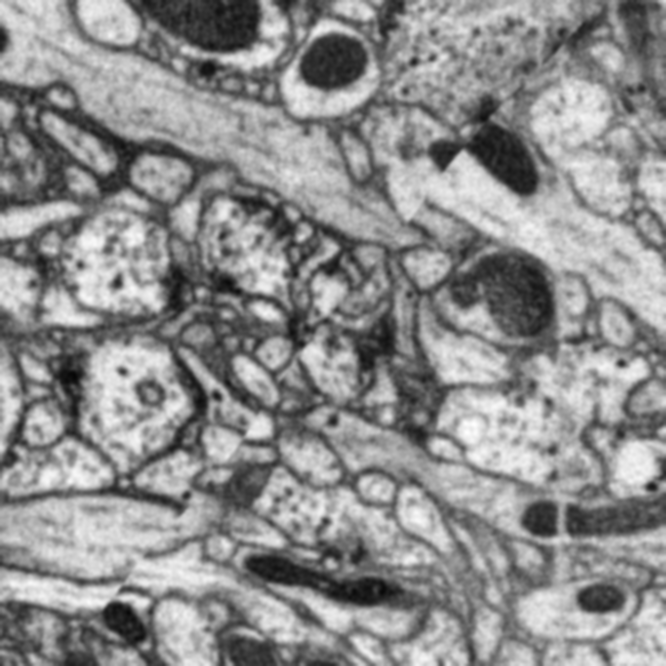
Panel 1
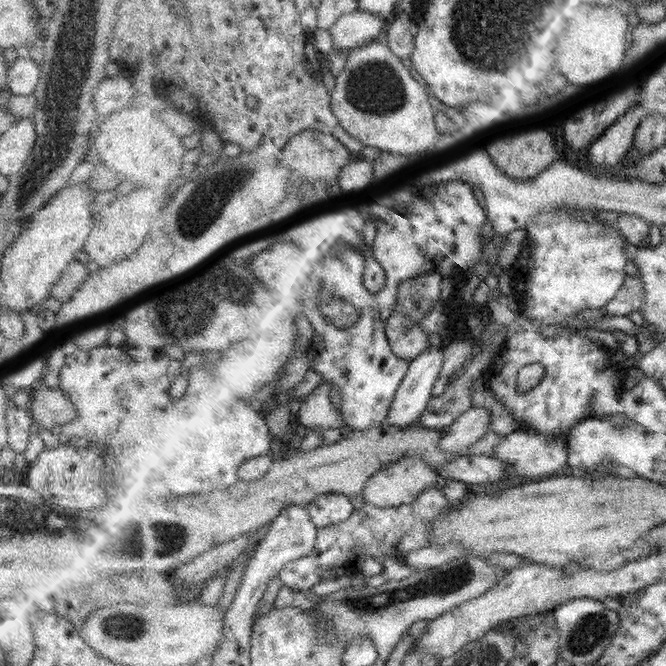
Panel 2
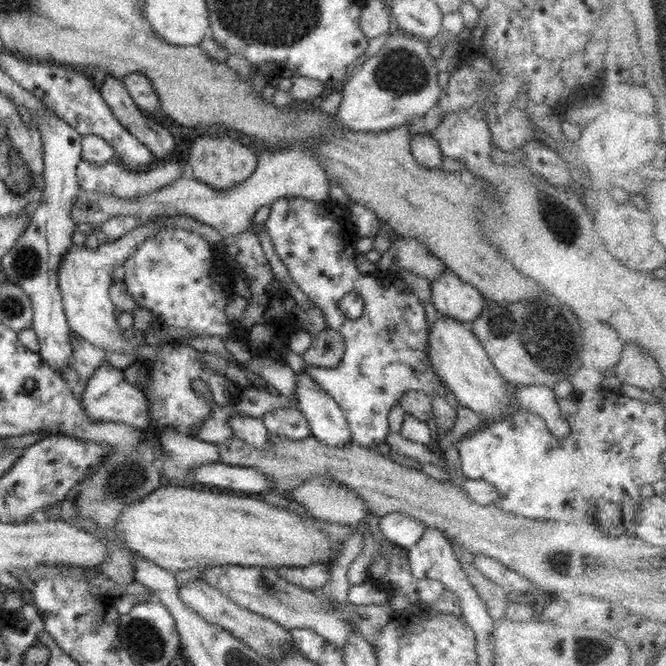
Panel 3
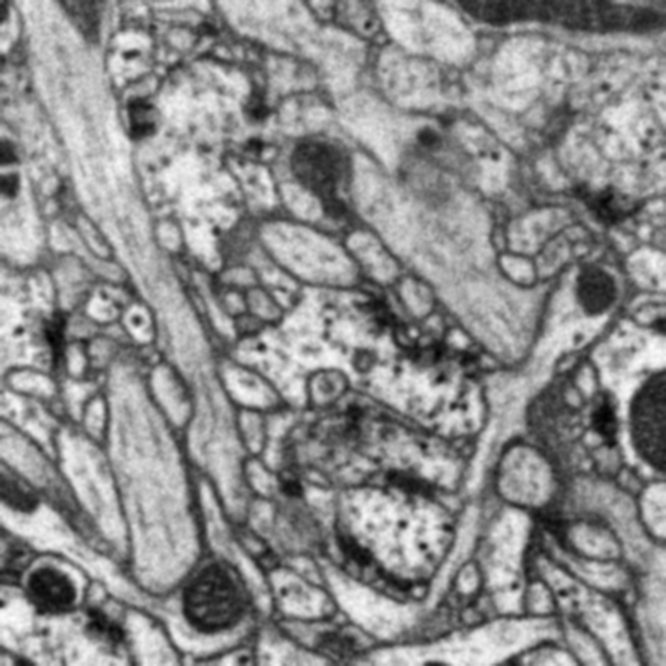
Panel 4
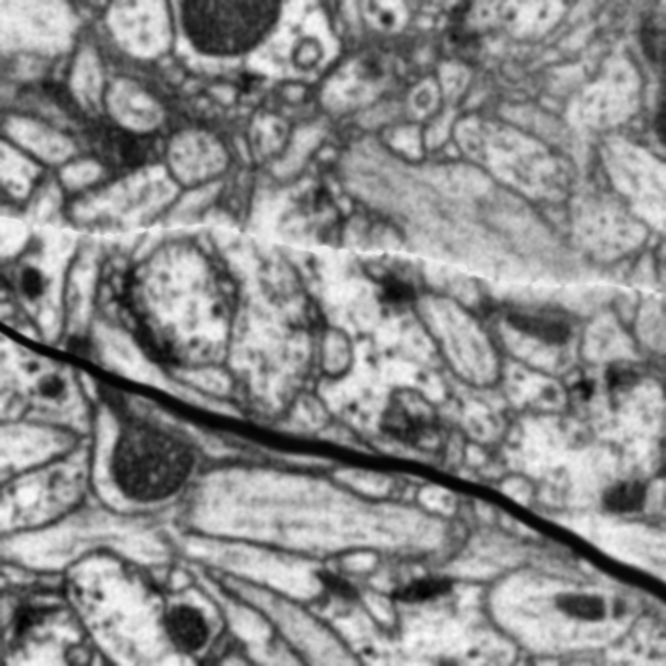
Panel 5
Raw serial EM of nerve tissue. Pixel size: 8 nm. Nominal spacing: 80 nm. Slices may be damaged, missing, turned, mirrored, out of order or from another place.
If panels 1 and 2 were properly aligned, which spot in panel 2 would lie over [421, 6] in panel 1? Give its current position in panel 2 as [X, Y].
[280, 32]

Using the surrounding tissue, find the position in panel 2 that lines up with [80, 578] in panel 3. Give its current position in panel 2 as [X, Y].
[648, 573]

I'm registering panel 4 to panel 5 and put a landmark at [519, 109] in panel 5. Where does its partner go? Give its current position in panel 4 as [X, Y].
[531, 152]

